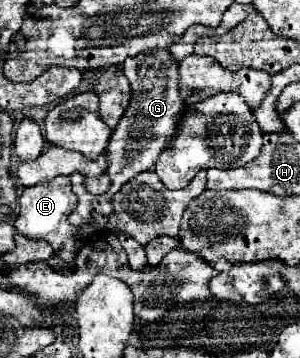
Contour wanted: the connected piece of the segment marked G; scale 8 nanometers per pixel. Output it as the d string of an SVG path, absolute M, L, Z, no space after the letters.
M167 49L145 51L143 55L125 59L123 71L127 75L127 81L131 83L131 103L123 113L123 119L119 119L105 153L107 175L111 177L111 187L105 197L113 197L115 191L137 173L153 169L163 143L167 143L167 139L175 135L185 111L185 103L177 91L177 61Z

